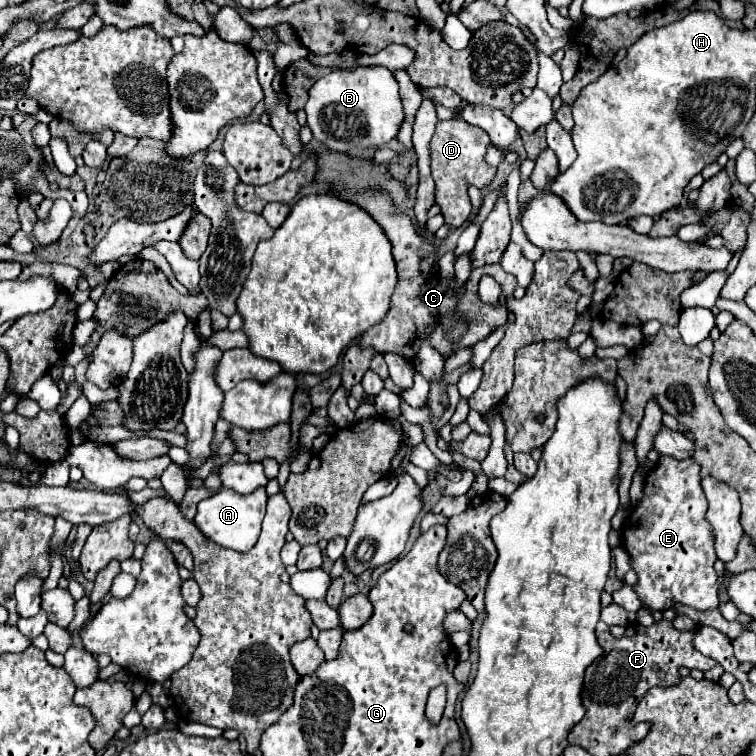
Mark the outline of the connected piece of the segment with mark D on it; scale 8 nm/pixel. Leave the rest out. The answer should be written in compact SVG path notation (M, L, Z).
M441 120L431 138L429 152L431 172L435 180L435 198L445 216L445 224L451 224L453 228L459 228L469 218L471 200L467 196L467 186L475 184L477 188L483 188L493 180L497 172L497 168L491 168L485 162L485 148L489 142L491 140L487 132L481 132L481 128L465 124L465 120Z

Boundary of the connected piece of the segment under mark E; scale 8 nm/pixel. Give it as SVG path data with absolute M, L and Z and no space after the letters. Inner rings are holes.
M659 458L645 480L645 496L623 524L623 546L631 556L631 568L639 580L635 592L653 610L667 610L673 602L711 610L719 604L719 576L713 570L713 528L705 520L707 500L701 488L697 462L691 458Z

